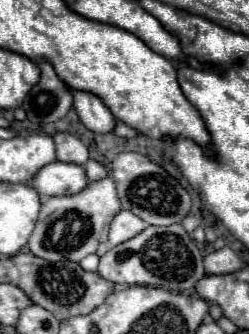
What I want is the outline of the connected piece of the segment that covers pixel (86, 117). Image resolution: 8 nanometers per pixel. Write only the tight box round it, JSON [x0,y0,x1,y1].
[74,92,116,134]

